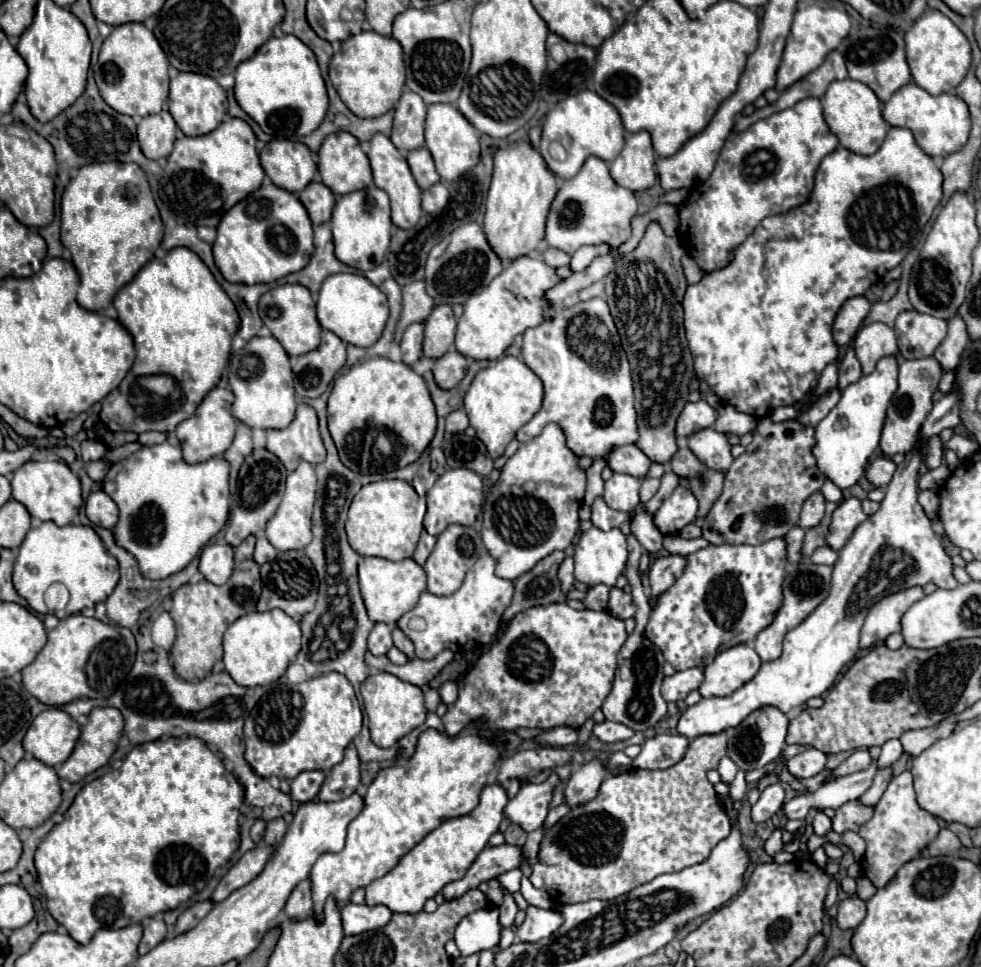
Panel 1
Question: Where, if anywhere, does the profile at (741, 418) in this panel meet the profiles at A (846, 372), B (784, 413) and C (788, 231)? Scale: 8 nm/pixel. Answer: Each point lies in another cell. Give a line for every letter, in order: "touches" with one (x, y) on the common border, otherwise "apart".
A: apart
B: apart
C: touches (740, 410)

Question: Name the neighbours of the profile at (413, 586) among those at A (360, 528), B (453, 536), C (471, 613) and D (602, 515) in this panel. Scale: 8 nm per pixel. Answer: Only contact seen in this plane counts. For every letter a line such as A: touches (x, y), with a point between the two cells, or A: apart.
A: touches (385, 557)
B: touches (426, 577)
C: touches (410, 609)
D: apart

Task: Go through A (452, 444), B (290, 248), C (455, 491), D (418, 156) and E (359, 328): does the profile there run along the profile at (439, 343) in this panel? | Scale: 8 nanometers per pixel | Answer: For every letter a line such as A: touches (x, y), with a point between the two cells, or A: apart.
A: apart
B: apart
C: apart
D: apart
E: apart

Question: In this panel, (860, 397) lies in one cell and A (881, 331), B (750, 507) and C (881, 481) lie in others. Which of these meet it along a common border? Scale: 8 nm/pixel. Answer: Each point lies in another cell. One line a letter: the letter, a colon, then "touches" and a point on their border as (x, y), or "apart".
A: touches (878, 361)
B: touches (814, 455)
C: touches (865, 466)

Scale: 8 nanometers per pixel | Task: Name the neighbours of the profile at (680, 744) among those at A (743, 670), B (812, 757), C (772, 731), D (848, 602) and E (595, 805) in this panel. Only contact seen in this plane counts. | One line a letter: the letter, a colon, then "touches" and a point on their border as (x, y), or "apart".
A: apart
B: apart
C: apart
D: touches (683, 735)
E: touches (665, 767)

